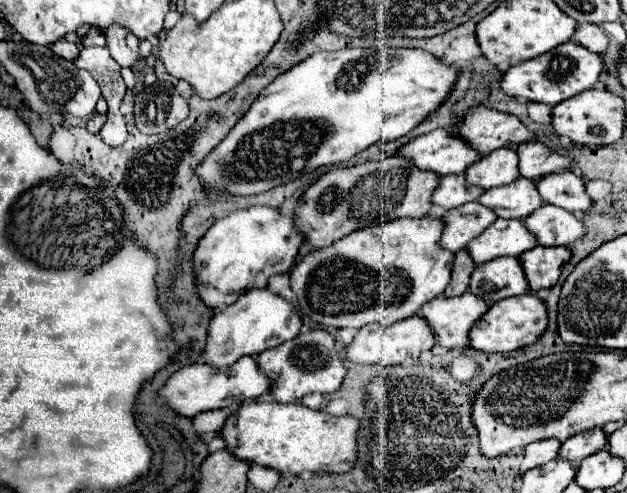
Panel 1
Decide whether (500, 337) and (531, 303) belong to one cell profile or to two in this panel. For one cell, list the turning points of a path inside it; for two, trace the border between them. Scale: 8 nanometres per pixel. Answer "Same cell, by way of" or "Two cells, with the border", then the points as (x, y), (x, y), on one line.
Same cell, by way of (505, 316), (533, 314)

